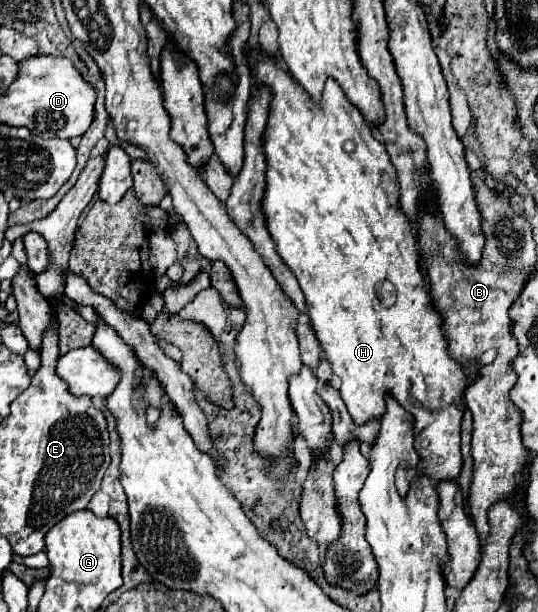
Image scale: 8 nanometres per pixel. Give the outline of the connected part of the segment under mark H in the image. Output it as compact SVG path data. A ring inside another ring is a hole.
M253 50L249 52L249 64L251 64L251 70L253 70L253 86L259 82L263 86L269 86L271 92L273 92L273 100L271 100L271 116L269 116L269 122L267 122L267 130L265 130L265 156L267 156L267 190L265 190L265 198L263 198L263 212L267 216L267 228L269 228L269 234L271 238L275 240L275 246L277 246L277 252L279 256L283 258L283 262L291 268L291 272L295 274L295 278L299 280L301 284L301 290L307 298L307 308L309 308L309 318L311 318L311 324L317 332L317 338L319 342L323 344L325 352L327 352L327 360L333 368L333 374L341 378L341 398L353 418L353 422L357 426L373 420L373 418L381 418L385 414L385 394L393 396L395 400L399 400L399 404L415 418L415 450L419 454L419 464L415 468L407 468L407 464L399 464L397 472L395 472L395 484L397 484L397 490L399 494L405 498L407 492L409 492L409 486L411 482L425 472L425 476L429 476L431 480L435 482L441 482L441 480L457 480L459 476L459 470L461 470L461 448L459 448L459 440L461 440L461 420L463 420L463 412L465 412L465 404L463 404L463 392L465 388L475 380L477 376L477 370L485 364L491 364L495 360L495 350L491 352L485 352L483 356L479 356L479 362L471 364L471 366L463 366L461 362L453 360L447 352L447 336L443 332L443 318L441 314L435 310L433 306L433 300L429 296L429 288L425 284L425 278L419 270L419 252L417 252L417 238L413 234L413 228L411 228L411 222L407 222L407 216L403 214L403 210L399 210L399 180L395 178L395 168L391 166L391 160L389 160L389 154L385 150L385 146L381 142L375 140L373 136L373 130L371 126L365 122L365 118L361 116L361 112L345 98L341 86L335 82L335 80L327 80L325 84L325 90L323 90L323 96L321 96L321 102L313 102L309 98L309 94L303 90L301 84L297 84L285 70L277 68L275 62L271 58L265 58L259 50ZM383 280L389 280L395 284L397 288L397 302L393 306L383 306L379 304L379 298L375 294L375 284L377 282L383 282Z

